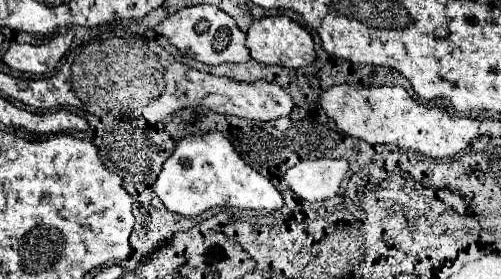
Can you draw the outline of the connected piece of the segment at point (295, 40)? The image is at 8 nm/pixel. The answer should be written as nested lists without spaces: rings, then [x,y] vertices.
[[[268,16],[268,18],[254,20],[248,30],[246,46],[254,60],[268,66],[276,64],[276,66],[286,66],[286,68],[304,68],[316,60],[314,40],[310,32],[288,16]]]

